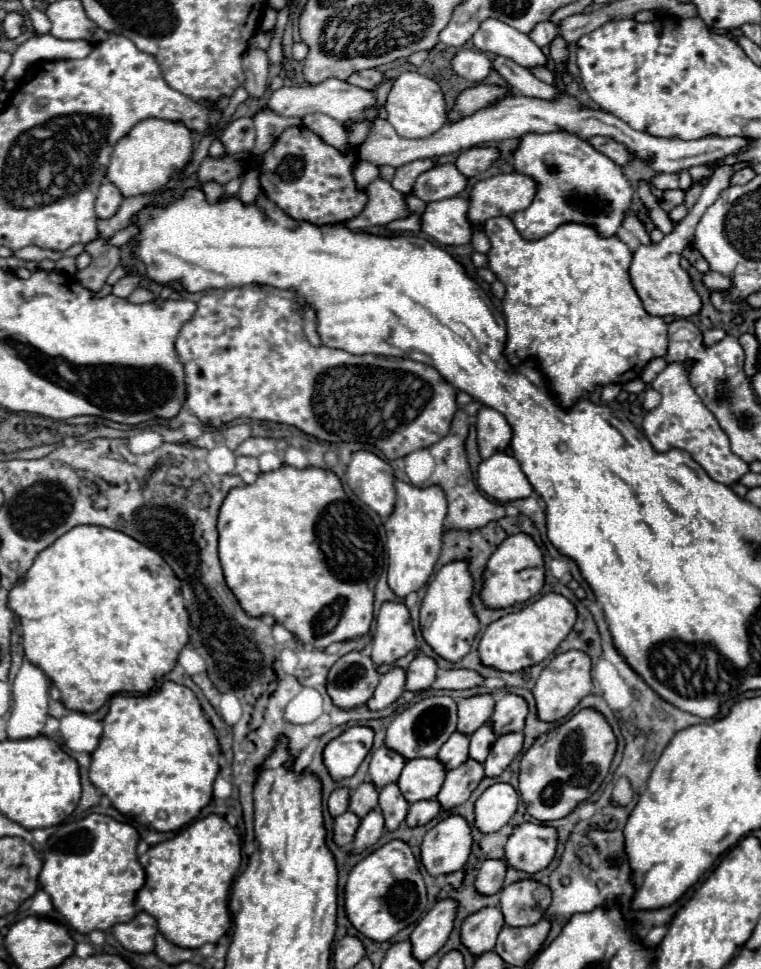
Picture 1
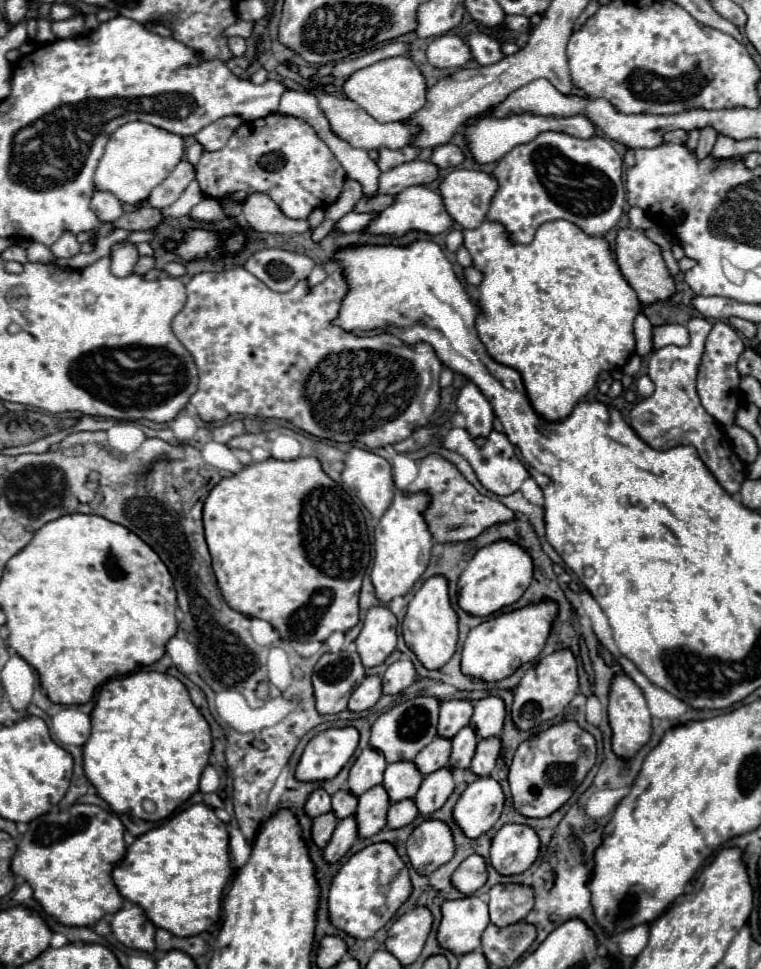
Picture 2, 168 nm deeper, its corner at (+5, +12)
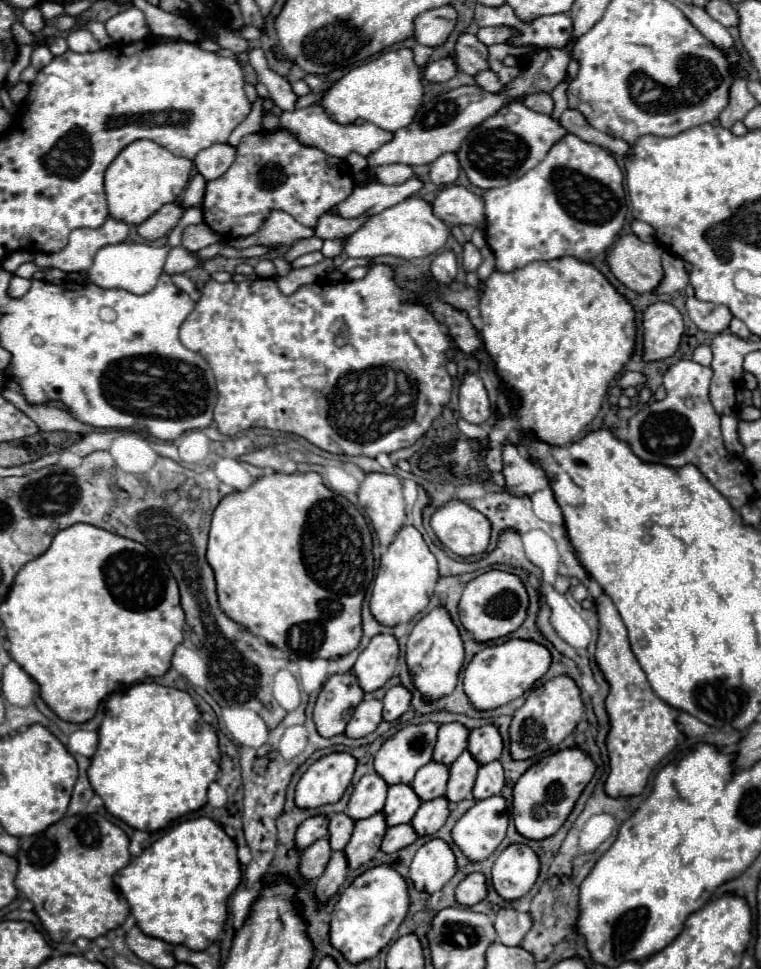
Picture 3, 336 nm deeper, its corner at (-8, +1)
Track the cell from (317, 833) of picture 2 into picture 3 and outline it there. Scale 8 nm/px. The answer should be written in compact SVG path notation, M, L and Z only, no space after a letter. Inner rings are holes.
M322 837L318 839L316 843L312 843L304 853L302 853L302 865L300 865L300 873L306 877L306 879L318 879L328 861L330 861L330 855L332 855L332 847L330 847L330 839L328 837Z

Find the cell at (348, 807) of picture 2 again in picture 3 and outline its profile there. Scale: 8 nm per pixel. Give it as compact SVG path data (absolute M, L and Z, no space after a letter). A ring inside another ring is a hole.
M334 813L330 817L328 825L328 835L330 835L330 845L334 851L344 849L354 833L354 819L348 817L346 813Z

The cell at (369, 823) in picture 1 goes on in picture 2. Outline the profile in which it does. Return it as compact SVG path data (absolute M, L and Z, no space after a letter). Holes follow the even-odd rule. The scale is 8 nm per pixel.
M349 816L349 818L345 818L345 820L341 820L341 822L337 824L331 840L327 842L327 846L325 846L325 850L323 850L323 852L325 852L325 854L323 854L323 860L325 860L327 864L337 862L337 860L351 848L351 844L353 844L355 840L357 840L357 824L355 824L355 818Z

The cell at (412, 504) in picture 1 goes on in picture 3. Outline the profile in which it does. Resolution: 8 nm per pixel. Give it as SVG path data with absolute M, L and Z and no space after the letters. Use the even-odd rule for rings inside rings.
M402 525L394 541L388 545L388 549L380 557L380 569L374 581L372 601L370 601L372 615L382 625L398 625L398 623L410 621L430 603L438 575L440 575L438 561L434 553L428 549L422 533L414 525Z

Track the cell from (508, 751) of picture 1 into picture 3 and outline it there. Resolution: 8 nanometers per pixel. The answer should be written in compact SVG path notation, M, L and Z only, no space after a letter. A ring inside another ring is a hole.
M492 761L480 767L472 795L476 799L486 799L486 797L498 795L502 787L504 787L504 767L500 761Z

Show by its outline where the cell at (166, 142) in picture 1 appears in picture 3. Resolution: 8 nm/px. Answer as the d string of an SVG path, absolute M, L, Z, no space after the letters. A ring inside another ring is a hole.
M138 139L130 143L106 169L104 185L110 215L128 225L140 225L142 221L152 217L162 205L182 195L186 183L192 177L192 169L194 163L190 159L176 157L150 139Z

